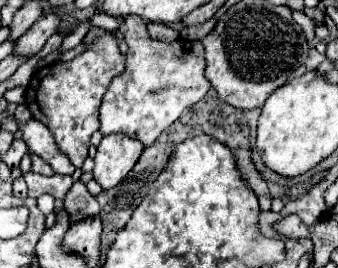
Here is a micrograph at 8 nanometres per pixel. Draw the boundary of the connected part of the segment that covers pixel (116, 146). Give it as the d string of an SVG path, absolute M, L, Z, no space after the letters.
M124 134L104 136L94 156L94 180L102 186L102 190L114 188L134 168L142 150L144 146L138 140L132 140Z

